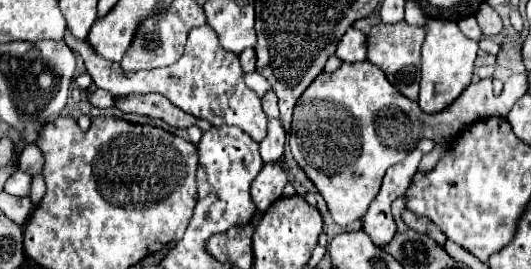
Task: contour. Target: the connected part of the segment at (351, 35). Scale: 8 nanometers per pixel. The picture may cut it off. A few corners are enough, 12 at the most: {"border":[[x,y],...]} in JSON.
{"border":[[352,27],[338,41],[346,63],[366,59],[366,35]]}

